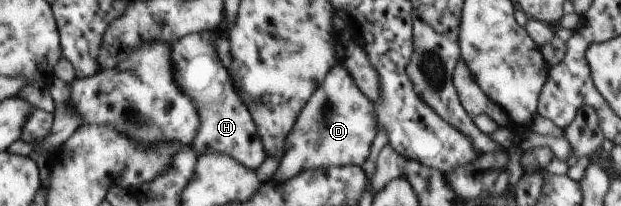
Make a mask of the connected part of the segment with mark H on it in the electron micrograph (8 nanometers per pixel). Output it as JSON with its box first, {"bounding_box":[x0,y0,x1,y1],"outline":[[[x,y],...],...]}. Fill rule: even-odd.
{"bounding_box":[172,30,267,170],"outline":[[[207,30],[204,34],[190,34],[178,40],[174,46],[172,58],[176,58],[176,82],[180,88],[196,100],[200,110],[200,134],[194,140],[194,150],[198,154],[226,152],[232,155],[241,165],[256,170],[267,152],[258,134],[249,108],[241,101],[232,80],[216,56],[216,36],[214,31]]]}

